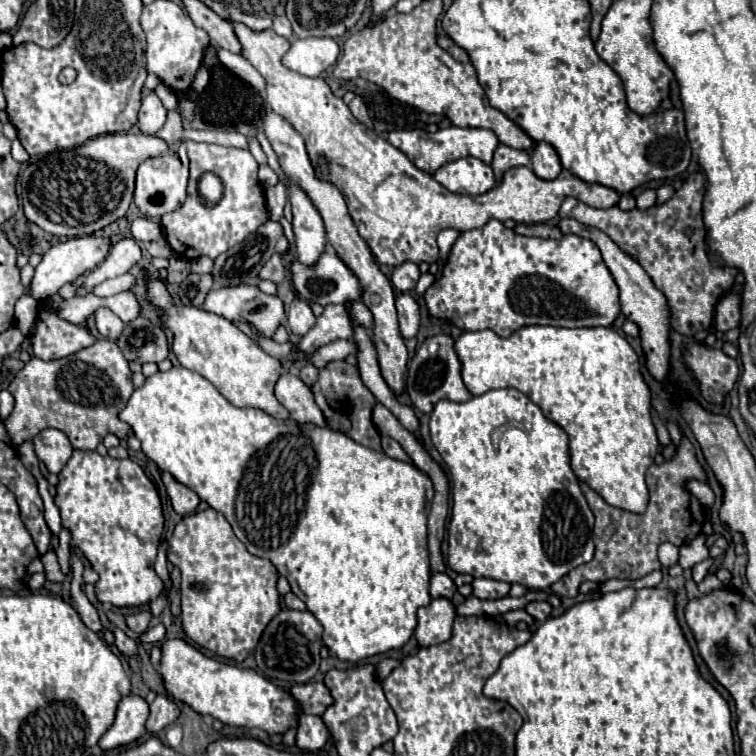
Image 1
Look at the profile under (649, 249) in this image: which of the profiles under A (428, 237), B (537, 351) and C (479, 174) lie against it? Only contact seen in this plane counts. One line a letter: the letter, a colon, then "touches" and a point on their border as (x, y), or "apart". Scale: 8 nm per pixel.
A: touches (584, 203)
B: apart
C: apart

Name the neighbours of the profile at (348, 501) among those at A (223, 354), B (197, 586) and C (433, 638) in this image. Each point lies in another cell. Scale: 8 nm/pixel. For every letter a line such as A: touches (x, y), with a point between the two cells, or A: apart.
A: touches (227, 399)
B: touches (241, 541)
C: touches (416, 613)

